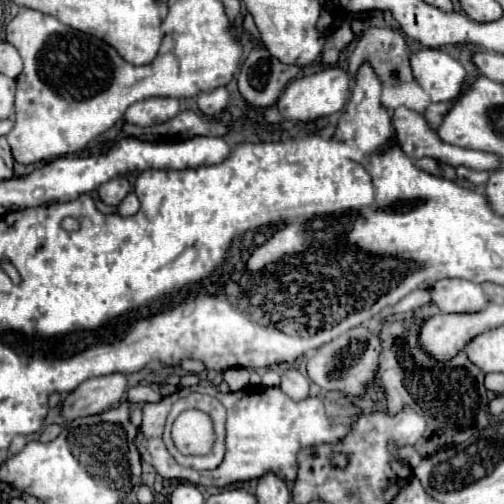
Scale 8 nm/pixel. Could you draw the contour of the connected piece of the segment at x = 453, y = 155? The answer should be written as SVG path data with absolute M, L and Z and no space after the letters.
M397 107L391 115L391 123L395 129L395 145L399 149L405 151L407 157L411 159L421 159L421 157L433 157L439 163L451 165L451 167L469 167L469 169L477 169L477 171L493 171L499 167L499 157L493 153L479 153L479 151L471 151L471 149L461 149L461 147L453 147L443 143L435 131L431 131L423 119L423 115L419 115L417 111L411 111L407 107Z

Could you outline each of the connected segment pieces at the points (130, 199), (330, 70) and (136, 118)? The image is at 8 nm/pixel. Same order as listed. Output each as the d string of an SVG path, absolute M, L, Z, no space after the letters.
M129 193L125 201L119 205L119 215L133 215L139 209L139 199L135 193Z
M325 67L319 73L307 75L307 77L299 77L295 81L289 83L289 87L283 91L283 95L277 101L277 109L285 119L293 119L293 121L315 121L319 117L337 113L347 99L349 93L349 77L343 69L339 67Z
M151 97L145 101L133 103L125 111L125 121L141 127L165 123L179 113L179 99L175 97Z

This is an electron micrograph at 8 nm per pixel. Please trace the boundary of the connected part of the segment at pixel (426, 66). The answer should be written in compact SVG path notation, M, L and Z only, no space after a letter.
M419 49L411 57L411 65L415 81L433 103L455 99L467 79L463 65L441 49Z

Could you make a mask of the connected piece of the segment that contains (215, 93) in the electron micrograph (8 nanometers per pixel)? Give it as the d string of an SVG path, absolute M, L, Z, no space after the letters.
M225 87L197 95L197 105L199 105L199 109L201 109L205 115L209 115L209 117L221 113L221 111L225 109L227 101L229 101L229 93L227 93Z

